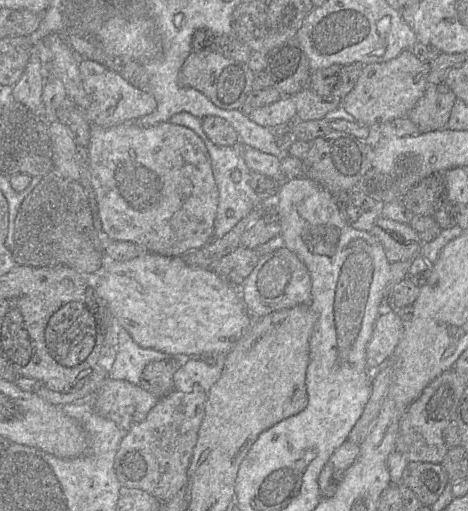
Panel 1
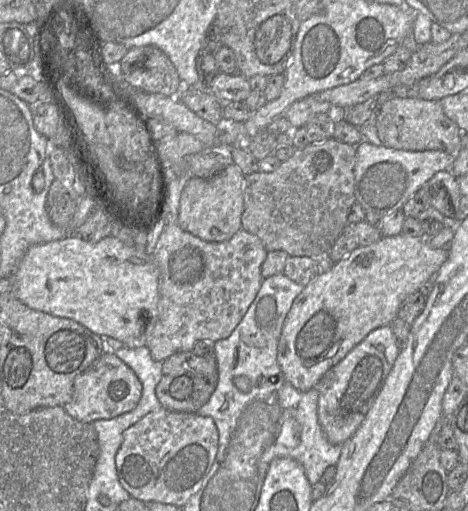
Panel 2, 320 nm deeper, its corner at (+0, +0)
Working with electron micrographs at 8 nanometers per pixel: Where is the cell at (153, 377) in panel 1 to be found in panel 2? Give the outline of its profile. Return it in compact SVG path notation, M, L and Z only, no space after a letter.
M192 351L178 352L163 361L162 376L155 393L163 408L196 413L209 400L217 382L217 361L213 351L205 355L195 355Z

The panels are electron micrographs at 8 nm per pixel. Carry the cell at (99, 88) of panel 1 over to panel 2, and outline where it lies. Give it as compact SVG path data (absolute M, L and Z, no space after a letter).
M155 46L134 47L121 59L122 78L134 88L153 94L179 94L182 83L169 57Z

